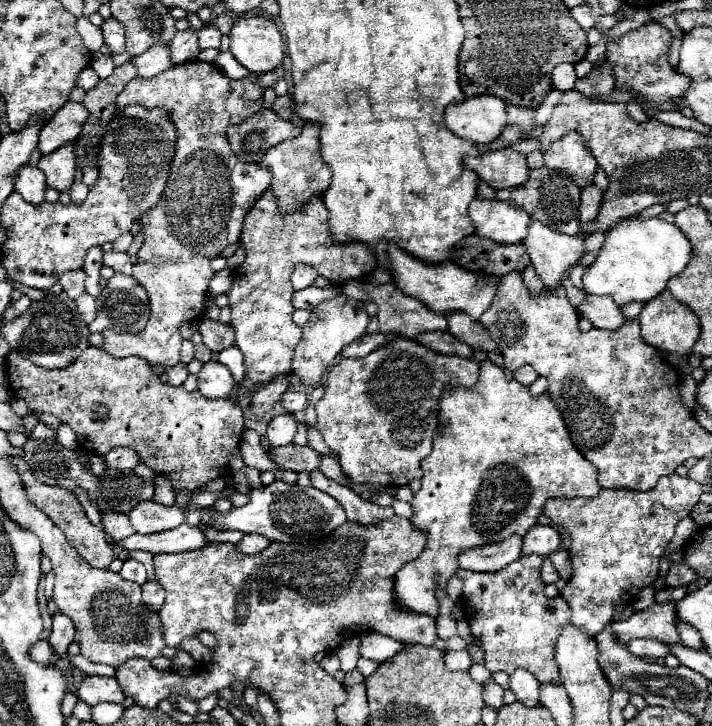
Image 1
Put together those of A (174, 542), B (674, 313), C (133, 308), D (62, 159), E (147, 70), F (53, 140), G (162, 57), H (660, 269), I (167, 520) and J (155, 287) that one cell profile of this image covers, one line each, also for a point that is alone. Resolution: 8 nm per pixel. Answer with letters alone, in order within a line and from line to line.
A
B
C
D
E G
F
H
I
J

